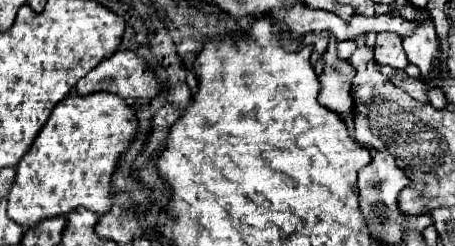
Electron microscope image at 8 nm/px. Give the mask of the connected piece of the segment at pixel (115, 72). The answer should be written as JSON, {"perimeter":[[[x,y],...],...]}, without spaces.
{"perimeter":[[[115,51],[111,57],[103,59],[97,67],[93,67],[83,79],[79,79],[75,85],[75,91],[81,95],[105,91],[105,93],[115,93],[121,99],[155,97],[159,93],[159,83],[155,81],[153,71],[145,65],[145,61],[141,57],[137,57],[133,51]]]}

